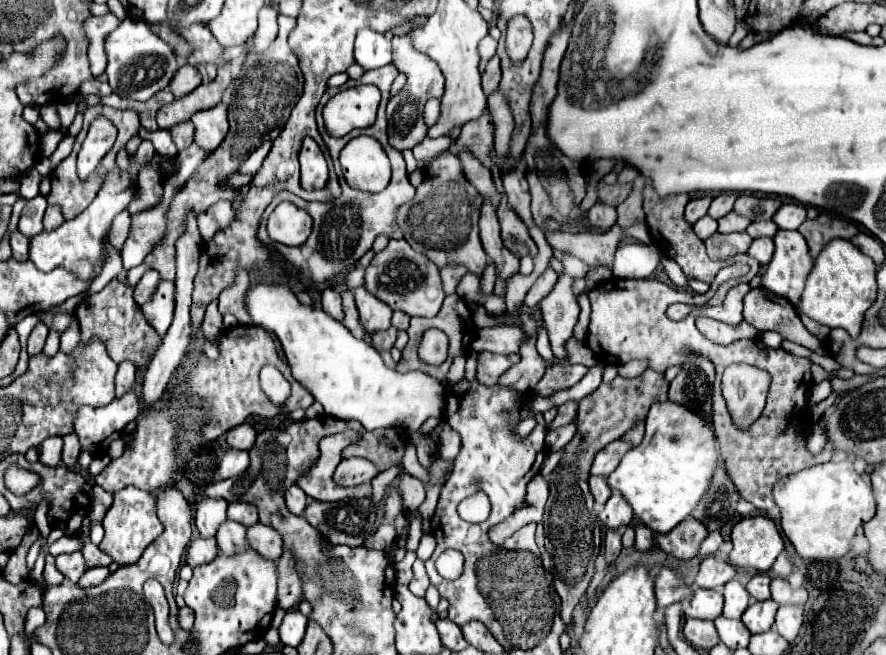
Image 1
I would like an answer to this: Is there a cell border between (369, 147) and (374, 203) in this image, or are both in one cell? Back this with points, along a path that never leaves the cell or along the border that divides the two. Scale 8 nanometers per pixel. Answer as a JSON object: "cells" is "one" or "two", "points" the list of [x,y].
{"cells":"two","points":[[344,178],[348,186],[361,191],[379,192],[385,190],[389,185],[391,179],[390,160],[385,153],[382,143],[376,137],[366,134]]}

